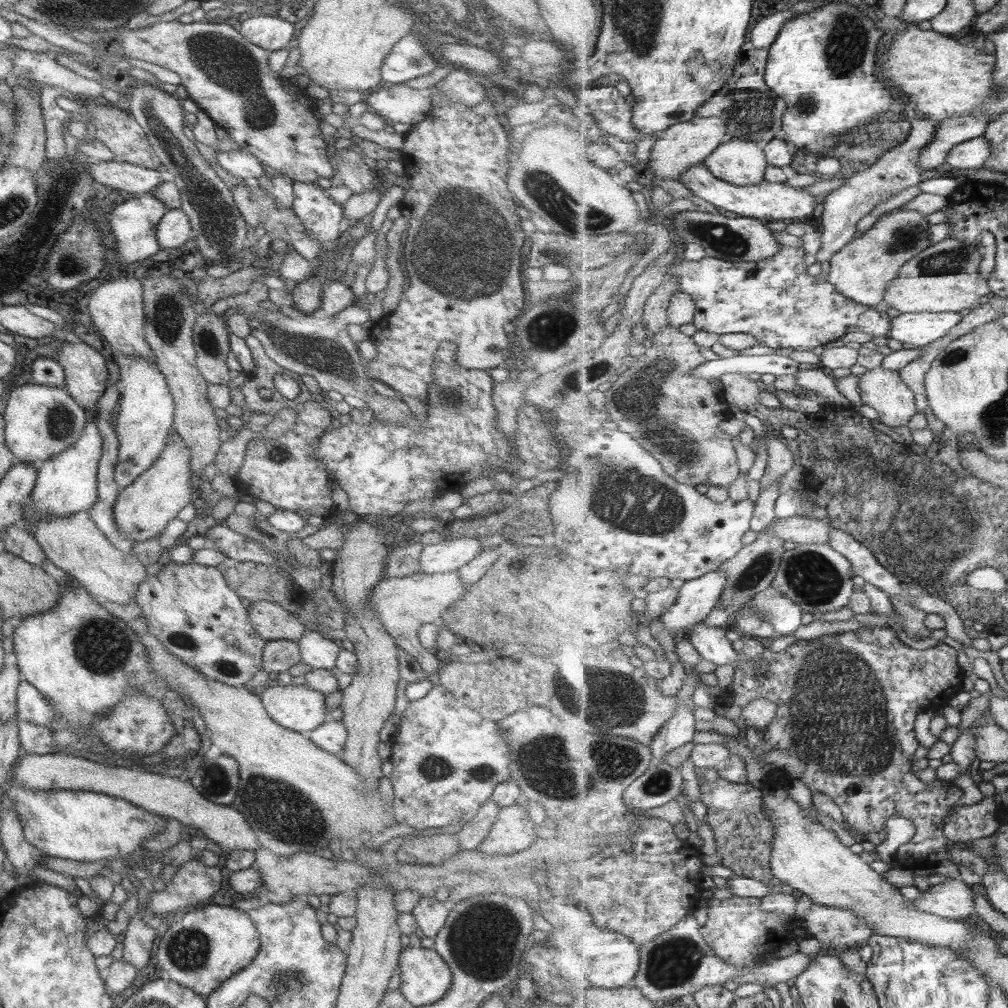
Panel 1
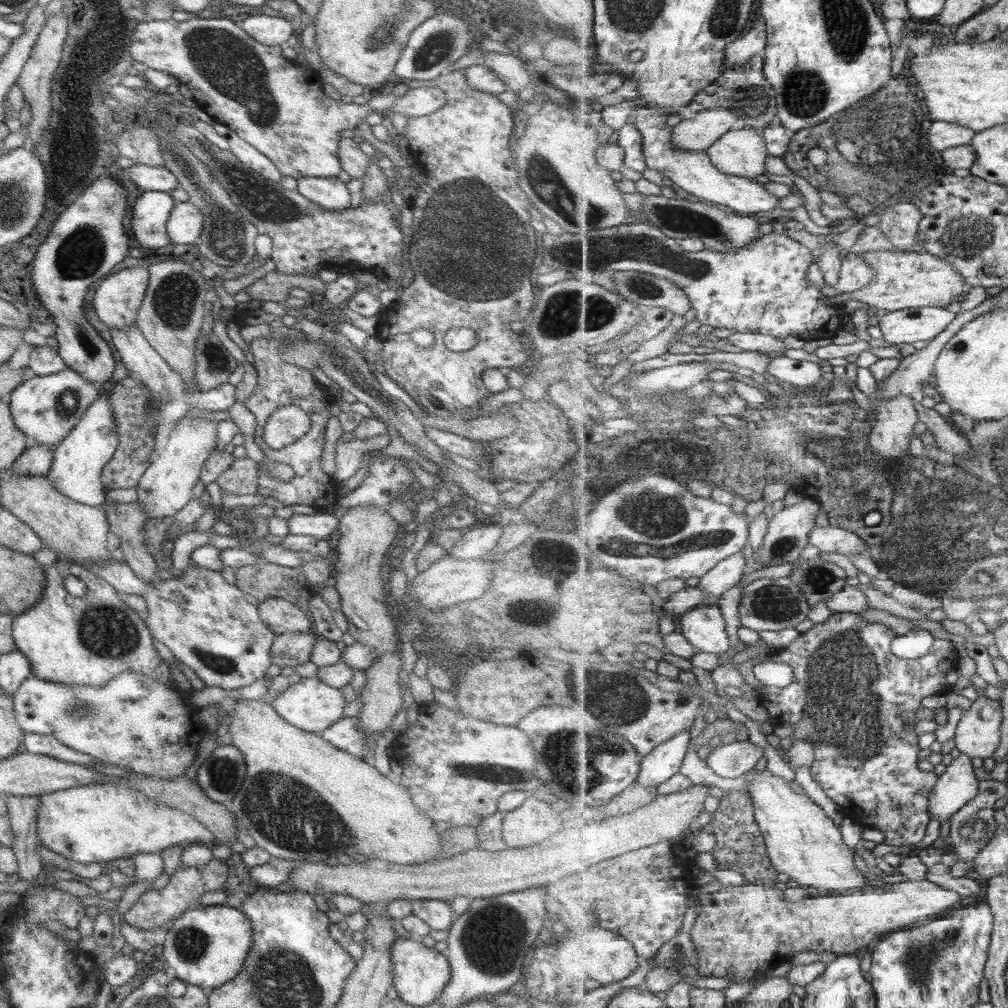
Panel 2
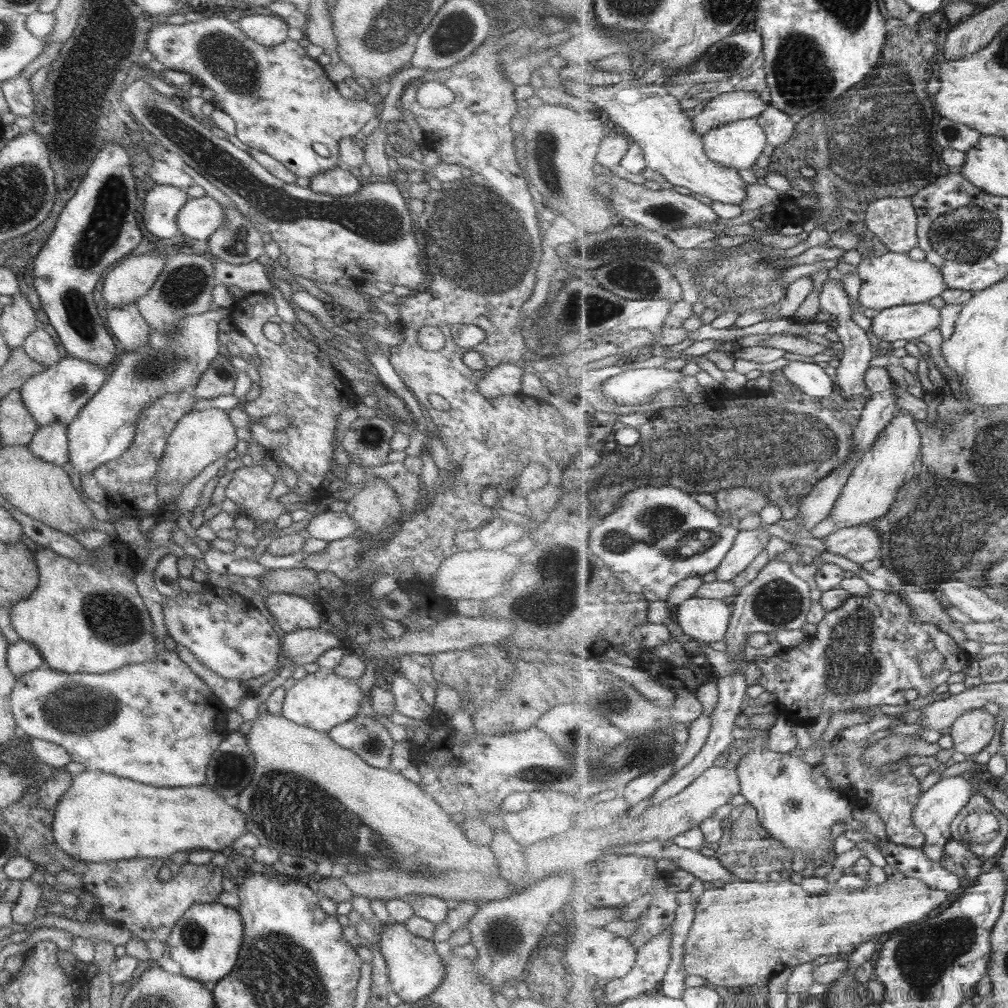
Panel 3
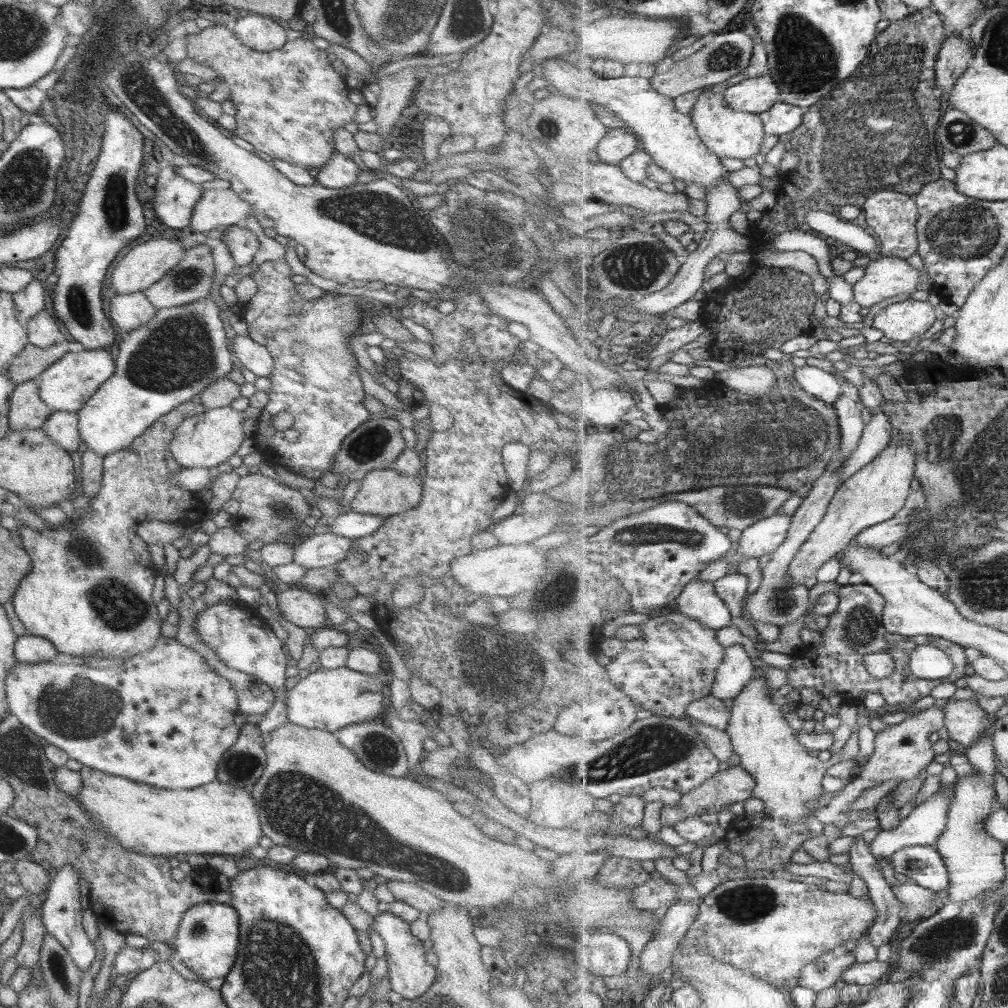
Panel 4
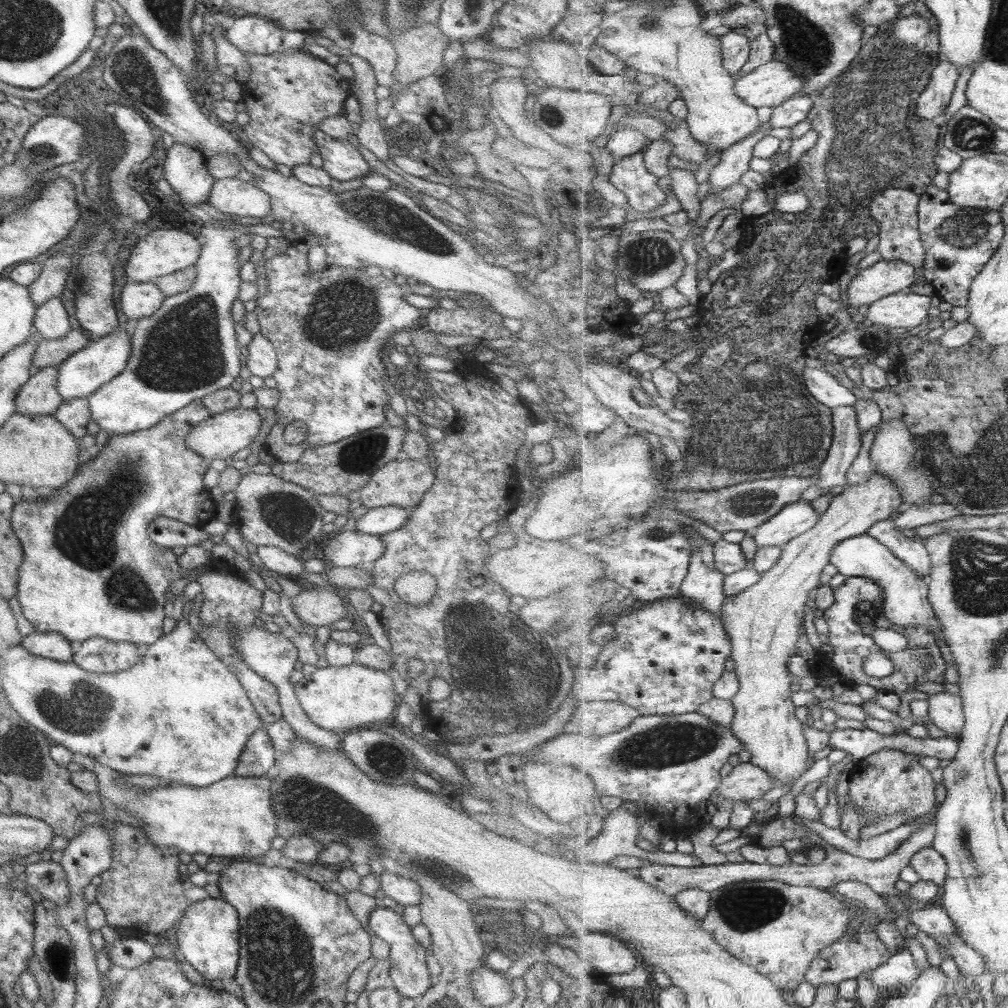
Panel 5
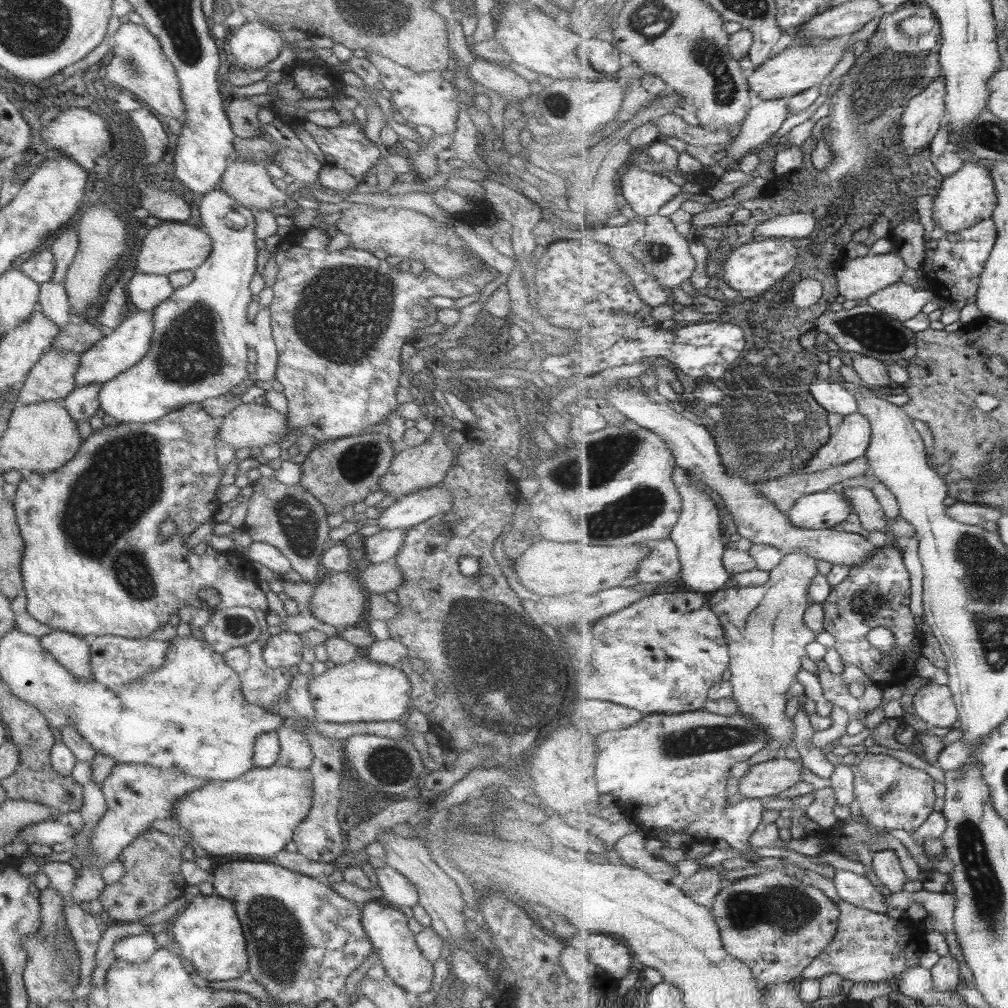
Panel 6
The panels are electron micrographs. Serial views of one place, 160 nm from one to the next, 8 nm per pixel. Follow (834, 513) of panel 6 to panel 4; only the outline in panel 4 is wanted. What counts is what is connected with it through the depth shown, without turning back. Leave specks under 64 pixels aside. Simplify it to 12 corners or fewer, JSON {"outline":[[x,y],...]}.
{"outline":[[777,513],[742,531],[733,560],[773,554],[792,515]]}

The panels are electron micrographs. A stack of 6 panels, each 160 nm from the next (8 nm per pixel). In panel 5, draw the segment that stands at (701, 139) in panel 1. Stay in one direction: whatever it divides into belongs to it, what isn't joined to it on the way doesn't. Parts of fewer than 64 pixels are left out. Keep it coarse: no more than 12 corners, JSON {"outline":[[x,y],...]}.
{"outline":[[774,59],[736,80],[755,108],[801,93],[806,78]]}

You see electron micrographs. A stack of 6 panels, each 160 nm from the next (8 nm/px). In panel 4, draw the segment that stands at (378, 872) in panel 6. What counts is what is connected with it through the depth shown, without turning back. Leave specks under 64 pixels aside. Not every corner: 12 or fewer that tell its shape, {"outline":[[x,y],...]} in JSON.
{"outline":[[387,881],[395,901],[428,915],[441,905],[415,884]]}

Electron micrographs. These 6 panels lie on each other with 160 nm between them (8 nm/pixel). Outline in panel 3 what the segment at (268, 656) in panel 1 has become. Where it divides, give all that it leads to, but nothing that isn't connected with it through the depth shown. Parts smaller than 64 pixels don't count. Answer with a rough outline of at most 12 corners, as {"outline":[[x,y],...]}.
{"outline":[[320,626],[283,635],[283,656],[309,664],[343,640]]}

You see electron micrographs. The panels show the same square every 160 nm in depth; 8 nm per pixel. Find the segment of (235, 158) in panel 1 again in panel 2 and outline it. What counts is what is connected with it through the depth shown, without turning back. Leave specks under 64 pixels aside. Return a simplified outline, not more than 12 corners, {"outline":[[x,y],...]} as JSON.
{"outline":[[213,120],[227,150],[254,174],[279,181],[282,174],[269,158],[227,126]]}

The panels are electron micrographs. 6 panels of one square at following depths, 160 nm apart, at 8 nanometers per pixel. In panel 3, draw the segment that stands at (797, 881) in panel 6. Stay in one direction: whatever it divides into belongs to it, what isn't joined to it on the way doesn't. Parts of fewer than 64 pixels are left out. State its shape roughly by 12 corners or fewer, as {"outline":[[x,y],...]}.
{"outline":[[906,878],[822,895],[701,894],[687,974],[745,989],[918,923],[949,893]]}

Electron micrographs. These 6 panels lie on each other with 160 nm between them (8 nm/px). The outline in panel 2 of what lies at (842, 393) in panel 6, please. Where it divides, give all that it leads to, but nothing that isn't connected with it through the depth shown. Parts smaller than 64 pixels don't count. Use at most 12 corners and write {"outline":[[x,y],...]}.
{"outline":[[770,357],[768,372],[801,390],[824,378],[822,362]]}

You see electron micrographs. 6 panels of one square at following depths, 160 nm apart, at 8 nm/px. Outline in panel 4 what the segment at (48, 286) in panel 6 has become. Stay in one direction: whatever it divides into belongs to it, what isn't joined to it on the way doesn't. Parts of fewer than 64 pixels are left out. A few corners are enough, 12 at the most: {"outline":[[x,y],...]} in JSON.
{"outline":[[45,309],[29,318],[27,343],[39,348],[64,341],[59,322]]}

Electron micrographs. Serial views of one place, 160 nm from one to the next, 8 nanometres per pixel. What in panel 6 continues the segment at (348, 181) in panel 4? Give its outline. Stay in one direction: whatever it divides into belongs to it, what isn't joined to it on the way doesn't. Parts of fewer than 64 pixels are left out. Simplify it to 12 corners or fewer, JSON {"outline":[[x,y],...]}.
{"outline":[[303,121],[325,164],[361,181],[384,154],[362,126]]}

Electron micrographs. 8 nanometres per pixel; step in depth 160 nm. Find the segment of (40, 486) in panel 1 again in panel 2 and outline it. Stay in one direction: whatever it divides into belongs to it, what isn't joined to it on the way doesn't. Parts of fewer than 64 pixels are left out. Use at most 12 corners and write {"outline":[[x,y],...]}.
{"outline":[[109,391],[53,446],[45,474],[64,497],[104,502],[118,443]]}

